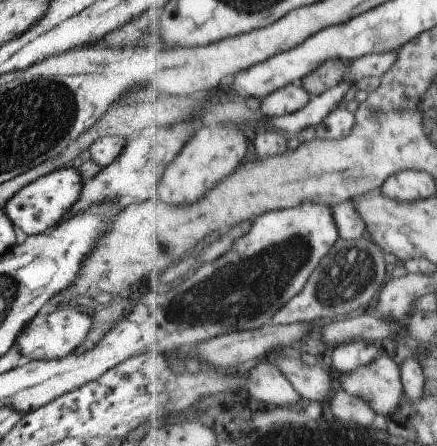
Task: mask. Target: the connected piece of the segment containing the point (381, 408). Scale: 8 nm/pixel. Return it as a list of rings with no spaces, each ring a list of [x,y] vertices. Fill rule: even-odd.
[[[385,351],[370,365],[354,373],[342,373],[342,388],[366,400],[379,414],[389,416],[399,410],[406,393],[401,365]]]

